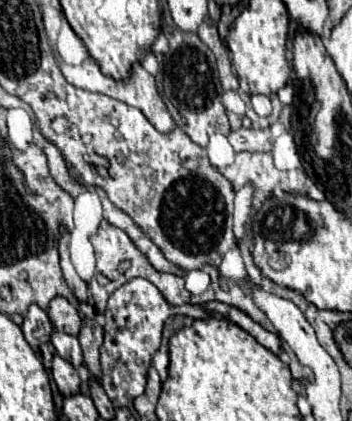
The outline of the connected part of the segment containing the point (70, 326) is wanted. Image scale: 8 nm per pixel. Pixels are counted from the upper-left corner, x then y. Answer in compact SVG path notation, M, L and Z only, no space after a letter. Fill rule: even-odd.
M56 297L56 299L50 301L48 317L50 317L52 327L56 331L64 331L68 335L78 335L80 325L82 325L80 315L64 297Z

